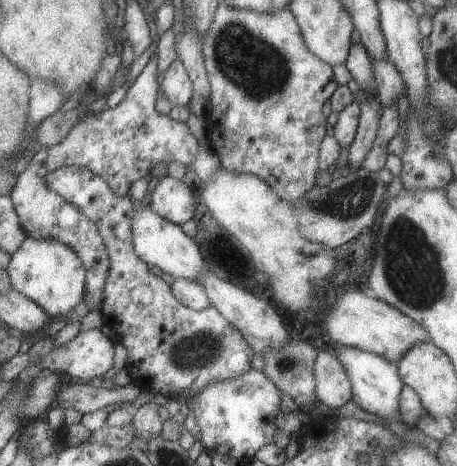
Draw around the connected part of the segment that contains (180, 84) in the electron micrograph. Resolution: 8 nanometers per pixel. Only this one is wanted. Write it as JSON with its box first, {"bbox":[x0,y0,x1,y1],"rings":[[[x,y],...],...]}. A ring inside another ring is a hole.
{"bbox":[158,59,191,106],"rings":[[[174,59],[164,70],[163,81],[158,85],[161,94],[172,106],[186,106],[191,98],[191,81],[183,63]]]}

